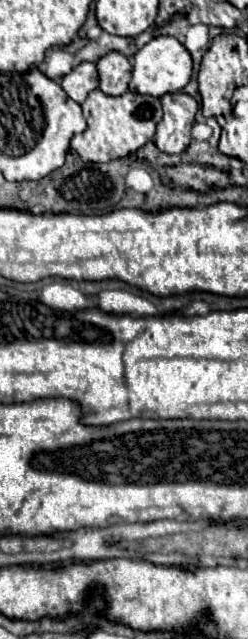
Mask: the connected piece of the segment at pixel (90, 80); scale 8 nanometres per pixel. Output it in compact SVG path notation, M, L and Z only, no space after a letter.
M81 63L77 65L65 79L63 79L63 89L65 93L77 101L83 103L87 93L91 93L93 89L99 87L99 77L97 77L97 69L95 63Z

